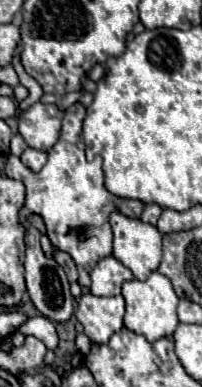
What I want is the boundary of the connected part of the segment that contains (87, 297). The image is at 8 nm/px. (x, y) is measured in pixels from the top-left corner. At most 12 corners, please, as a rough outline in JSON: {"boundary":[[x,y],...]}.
{"boundary":[[81,295],[75,317],[105,343],[123,329],[123,295]]}

